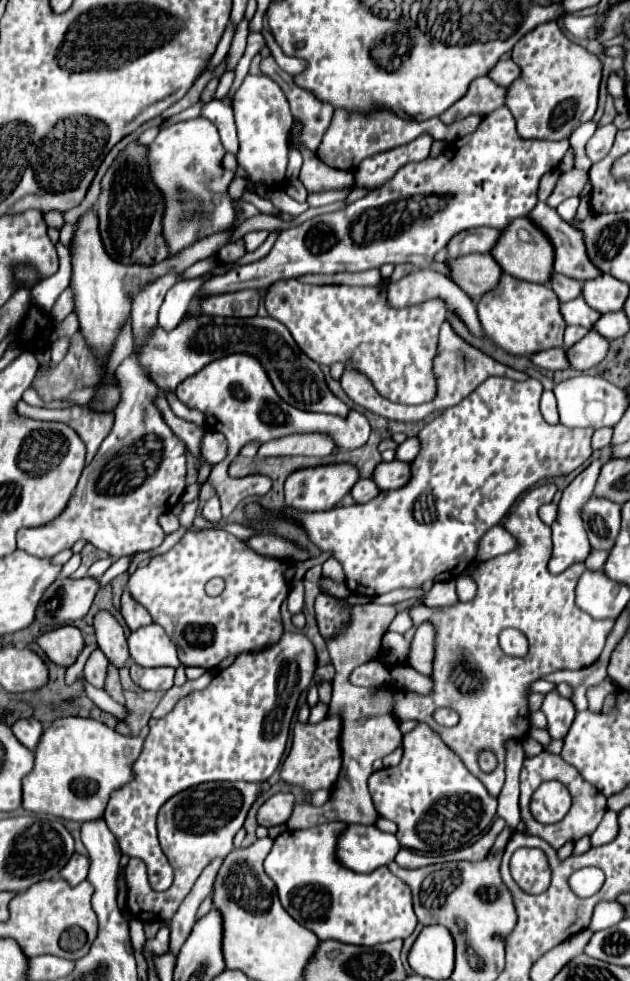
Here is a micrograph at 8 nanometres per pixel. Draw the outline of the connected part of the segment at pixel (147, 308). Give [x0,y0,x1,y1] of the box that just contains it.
[133,276,179,342]

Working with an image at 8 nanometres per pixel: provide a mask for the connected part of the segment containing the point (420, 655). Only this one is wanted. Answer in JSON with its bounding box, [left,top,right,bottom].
[409,622,435,674]

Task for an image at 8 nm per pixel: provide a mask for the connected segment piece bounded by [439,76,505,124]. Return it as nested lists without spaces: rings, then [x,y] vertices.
[[[477,78],[469,86],[469,92],[449,108],[449,112],[443,112],[439,118],[445,124],[451,124],[463,116],[469,114],[481,114],[487,116],[495,108],[501,108],[505,104],[505,88],[497,86],[491,78]]]

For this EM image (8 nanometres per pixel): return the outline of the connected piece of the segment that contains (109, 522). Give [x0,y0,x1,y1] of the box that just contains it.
[19,356,185,558]

